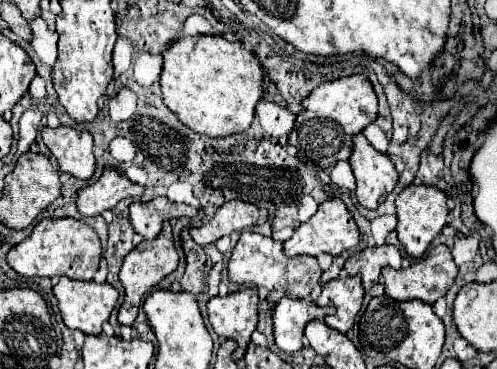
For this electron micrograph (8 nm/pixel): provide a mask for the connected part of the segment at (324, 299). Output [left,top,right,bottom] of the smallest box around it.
[315,277,365,333]

